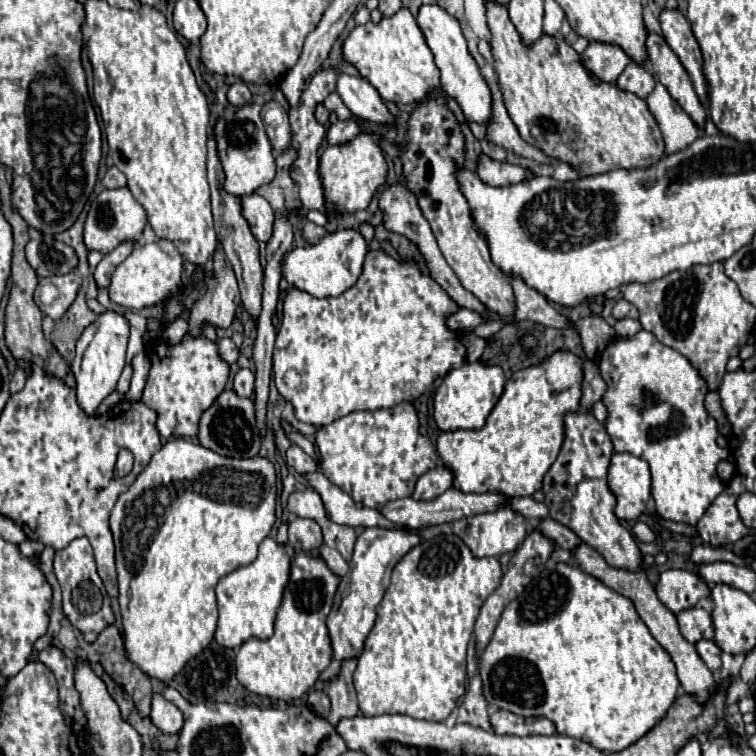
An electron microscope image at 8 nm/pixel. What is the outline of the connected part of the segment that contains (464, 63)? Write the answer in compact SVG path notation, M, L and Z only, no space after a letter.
M439 4L419 6L419 12L415 18L417 18L417 24L419 24L425 40L427 40L427 46L431 48L431 52L435 56L435 64L441 70L441 82L443 82L445 92L459 102L467 120L487 124L489 114L491 114L491 92L473 60L473 56L467 50L467 42L463 38L459 22Z

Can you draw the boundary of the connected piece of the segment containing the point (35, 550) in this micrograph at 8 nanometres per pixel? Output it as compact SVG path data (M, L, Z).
M25 540L25 542L21 542L19 544L19 550L25 554L25 556L29 556L29 558L33 558L33 556L39 556L41 552L43 552L43 544L41 542L35 542L35 540Z

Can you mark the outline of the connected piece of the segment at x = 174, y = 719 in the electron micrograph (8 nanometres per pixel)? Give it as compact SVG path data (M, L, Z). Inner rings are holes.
M153 694L149 716L151 716L153 724L159 730L163 730L165 734L175 734L183 726L183 714L179 712L179 708L175 708L175 704L167 702L161 694Z

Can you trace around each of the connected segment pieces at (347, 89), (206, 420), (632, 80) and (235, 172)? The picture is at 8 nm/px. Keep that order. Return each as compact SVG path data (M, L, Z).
M341 74L337 80L337 94L355 116L387 128L395 126L395 118L389 114L383 98L365 78Z
M223 390L215 404L207 412L203 412L199 422L199 442L201 446L231 458L253 458L259 454L261 436L255 420L255 400L235 396L233 390Z
M631 62L617 78L617 86L637 94L639 98L645 98L655 88L655 76L647 70L647 66Z
M245 104L241 106L233 120L221 118L215 124L215 138L219 146L219 158L225 170L225 190L235 196L251 194L263 184L269 184L275 176L275 158L271 142L265 134L265 126L261 120L261 106L259 104Z

